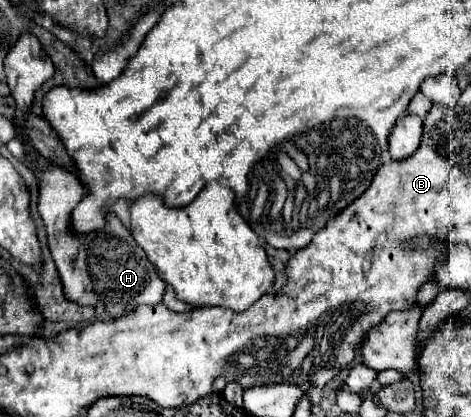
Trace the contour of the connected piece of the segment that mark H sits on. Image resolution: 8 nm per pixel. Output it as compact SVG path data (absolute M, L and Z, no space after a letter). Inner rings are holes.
M57 165L39 171L39 215L47 229L47 243L63 283L63 295L77 305L97 307L101 303L113 317L129 315L139 305L161 303L165 283L115 215L107 217L107 225L101 231L93 231L85 237L69 233L71 211L67 209L73 209L73 205L69 207L71 201L67 193L85 193L85 187L81 187L73 173Z

